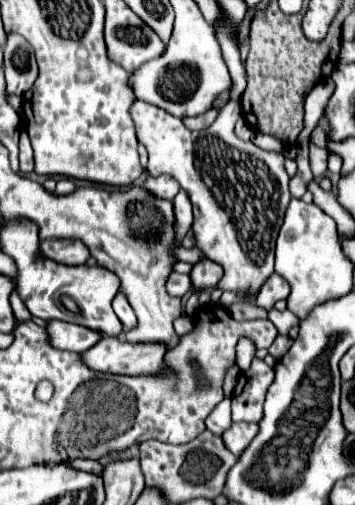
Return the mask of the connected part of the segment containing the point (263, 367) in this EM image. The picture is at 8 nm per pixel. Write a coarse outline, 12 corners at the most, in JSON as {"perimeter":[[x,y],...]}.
{"perimeter":[[263,360],[239,376],[233,422],[259,422],[273,368]]}

